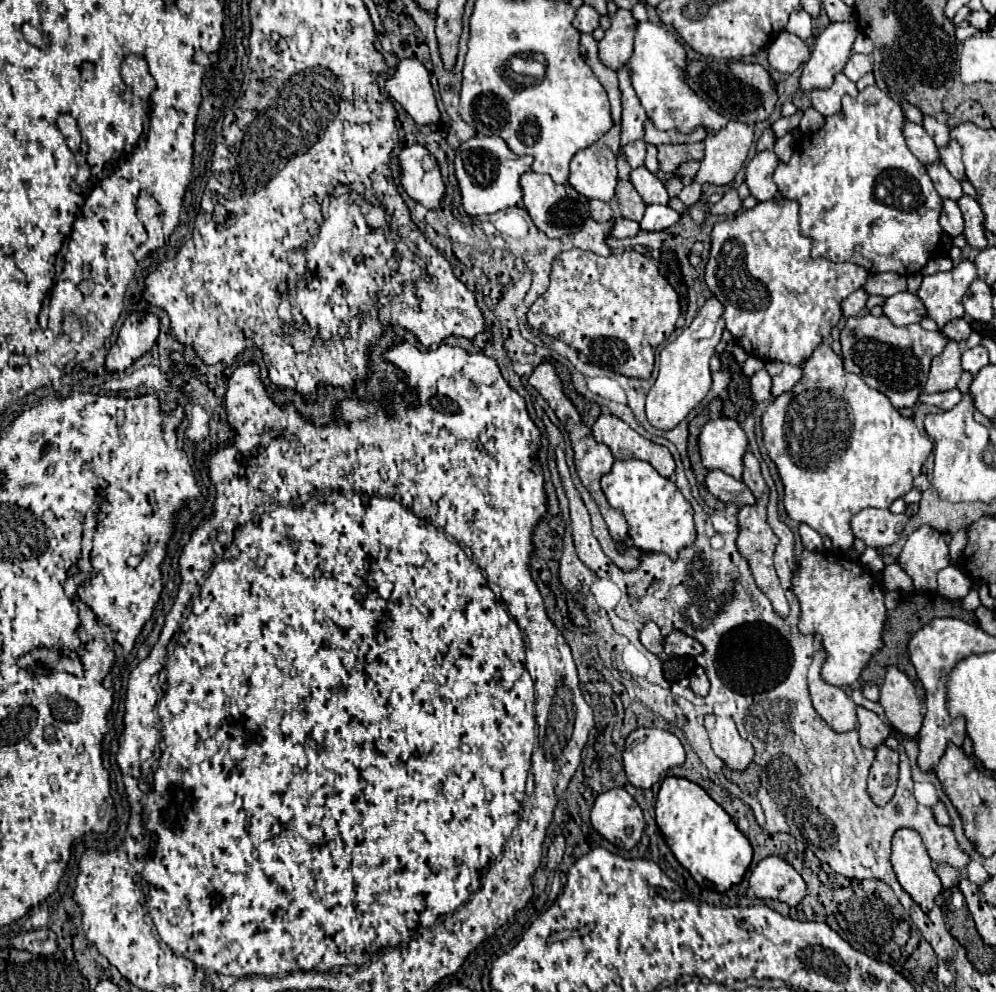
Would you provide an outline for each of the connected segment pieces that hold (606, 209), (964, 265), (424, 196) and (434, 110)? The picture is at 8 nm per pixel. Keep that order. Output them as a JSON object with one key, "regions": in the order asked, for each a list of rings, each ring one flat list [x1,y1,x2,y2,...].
{"regions":[[[592,199,592,201,590,201,590,215,592,215,594,221,598,221,598,223,606,223,606,221,612,219,614,211,612,211,612,207,610,207,608,203]],[[962,261,952,271,926,275,918,289,928,317,936,321,942,329,948,321,960,319,964,315,962,297,968,291,970,283,976,279,976,267,970,261]],[[422,145,404,147,398,155,404,191,428,209,436,209,444,197,444,183,436,159]],[[402,59,398,63,394,75,386,79,386,93,396,99,418,125,436,123,440,119,430,73,418,59]]]}

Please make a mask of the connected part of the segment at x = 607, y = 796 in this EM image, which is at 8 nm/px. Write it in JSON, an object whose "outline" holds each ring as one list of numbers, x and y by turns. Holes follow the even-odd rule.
{"outline":[[610,789,606,793,600,793,596,797,596,803,592,807,592,815,590,817,592,817,592,827,604,839,608,839,612,845,616,845,618,849,624,849,624,851,630,851,640,841,642,831,644,831,642,809,632,799,632,795,628,795,624,789],[626,829,632,829,632,835,626,835]]}

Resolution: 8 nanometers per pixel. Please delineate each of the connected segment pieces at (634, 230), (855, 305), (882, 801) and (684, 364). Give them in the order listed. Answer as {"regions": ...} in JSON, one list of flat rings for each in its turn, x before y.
{"regions":[[[616,217,614,227,612,227,610,233,612,233,614,237,624,239,624,237,634,237,634,235,638,235,638,231,640,231,640,225,638,225,636,221,630,221,630,219,624,219,624,217]],[[862,289,854,291,852,295,848,295,848,297,840,303,840,307,842,307,842,315,844,315,844,317,858,315,860,309,866,305,866,297,868,297,868,295,866,295]],[[880,745,876,749,876,757,868,775,868,795,874,801,874,805,882,807,894,797,896,781,898,781,898,753,888,749,886,745]],[[710,297,694,317,690,327,662,349,658,365,660,373,646,399,646,415,650,425,654,425,656,429,674,429,706,397,712,383,708,361,714,355,714,347,720,343,724,331,722,313,724,305,716,297]]]}

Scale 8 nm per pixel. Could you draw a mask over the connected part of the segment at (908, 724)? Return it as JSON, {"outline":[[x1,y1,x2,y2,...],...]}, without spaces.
{"outline":[[888,667,884,685,880,687,880,705,894,731,904,737,916,737,922,727,922,706,912,681,898,671]]}

